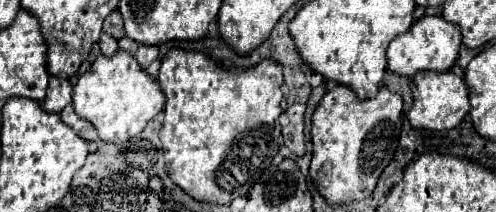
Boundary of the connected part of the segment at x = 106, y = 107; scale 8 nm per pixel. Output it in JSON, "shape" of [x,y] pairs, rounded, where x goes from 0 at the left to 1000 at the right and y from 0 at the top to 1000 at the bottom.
{"shape":[[[236,236],[232,264],[196,264],[183,321],[159,349],[147,425],[147,509],[159,547],[192,585],[208,670],[248,679],[276,642],[333,509],[333,443],[321,387],[284,330],[260,245]]]}

